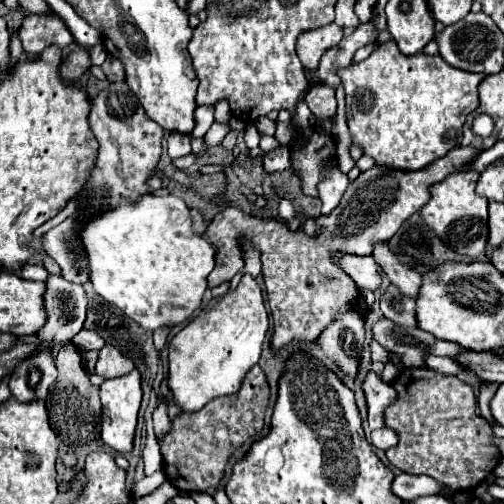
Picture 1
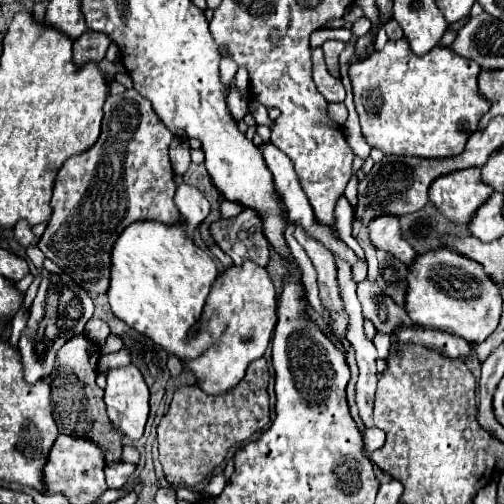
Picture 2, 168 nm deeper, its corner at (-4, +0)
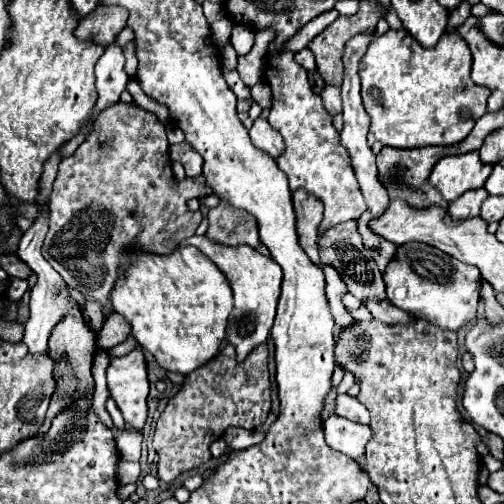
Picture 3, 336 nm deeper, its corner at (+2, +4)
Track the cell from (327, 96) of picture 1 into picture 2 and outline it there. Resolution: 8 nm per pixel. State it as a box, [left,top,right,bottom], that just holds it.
[330,103,348,125]

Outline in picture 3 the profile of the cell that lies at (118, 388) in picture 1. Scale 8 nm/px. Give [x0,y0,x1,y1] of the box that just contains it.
[108,349,148,429]

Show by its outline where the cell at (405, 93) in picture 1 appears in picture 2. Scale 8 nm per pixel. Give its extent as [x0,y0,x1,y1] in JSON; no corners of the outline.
[350,37,490,157]

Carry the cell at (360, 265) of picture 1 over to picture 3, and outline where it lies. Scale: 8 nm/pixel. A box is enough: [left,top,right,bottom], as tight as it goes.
[250,119,284,161]

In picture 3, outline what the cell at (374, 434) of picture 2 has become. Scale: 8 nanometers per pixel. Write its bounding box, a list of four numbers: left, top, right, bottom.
[324,415,372,461]

